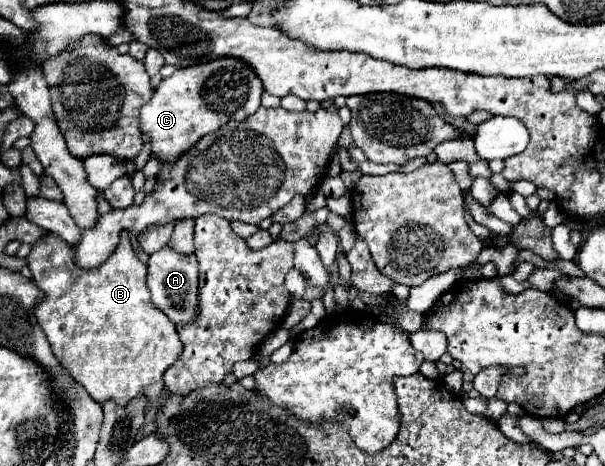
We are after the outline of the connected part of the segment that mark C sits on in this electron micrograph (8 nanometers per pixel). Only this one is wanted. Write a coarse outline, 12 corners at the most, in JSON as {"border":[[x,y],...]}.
{"border":[[238,58],[176,68],[142,106],[156,160],[260,106]]}

